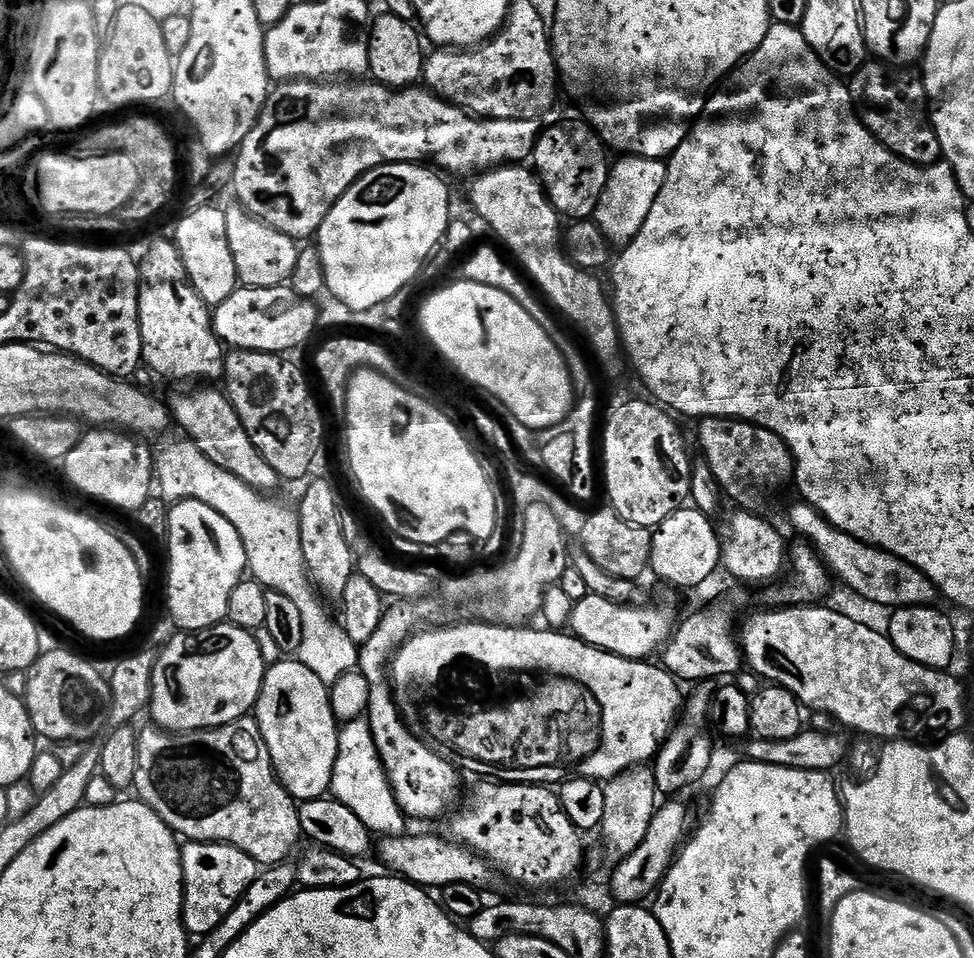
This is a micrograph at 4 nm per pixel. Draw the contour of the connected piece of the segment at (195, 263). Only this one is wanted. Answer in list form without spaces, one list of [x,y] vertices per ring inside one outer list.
[[[211,206],[193,213],[185,211],[176,224],[174,236],[189,282],[209,306],[226,302],[226,298],[230,298],[238,287],[234,254],[230,254],[230,242],[226,238],[226,211],[218,207]]]

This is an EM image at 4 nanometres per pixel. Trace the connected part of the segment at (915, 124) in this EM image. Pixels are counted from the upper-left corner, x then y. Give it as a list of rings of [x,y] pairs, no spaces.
[[[867,62],[851,77],[850,91],[856,115],[878,143],[911,164],[941,163],[942,153],[932,128],[928,95],[924,81],[917,73],[915,76],[912,70],[901,70],[883,62]]]

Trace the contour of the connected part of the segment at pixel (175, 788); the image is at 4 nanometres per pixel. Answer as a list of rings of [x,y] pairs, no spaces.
[[[252,714],[243,716],[241,720],[235,720],[226,726],[211,728],[204,732],[171,733],[165,732],[163,728],[148,726],[145,732],[141,731],[139,733],[137,742],[137,774],[134,792],[139,799],[144,801],[144,804],[150,806],[160,818],[168,823],[168,827],[173,832],[180,835],[183,839],[195,843],[229,844],[246,854],[250,854],[250,858],[254,858],[256,863],[261,866],[275,866],[285,863],[291,857],[288,855],[295,850],[296,843],[302,840],[300,809],[297,801],[293,800],[286,789],[280,785],[280,780],[276,777],[276,772],[272,768],[270,750],[262,738],[255,715]]]

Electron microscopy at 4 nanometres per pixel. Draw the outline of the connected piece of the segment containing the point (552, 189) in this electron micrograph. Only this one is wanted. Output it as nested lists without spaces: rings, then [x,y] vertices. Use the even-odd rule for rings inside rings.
[[[579,123],[545,127],[540,133],[536,149],[532,151],[531,159],[548,200],[561,217],[569,216],[572,222],[587,220],[593,215],[610,169],[610,160],[604,157],[606,148],[601,144],[600,137],[587,123]]]

